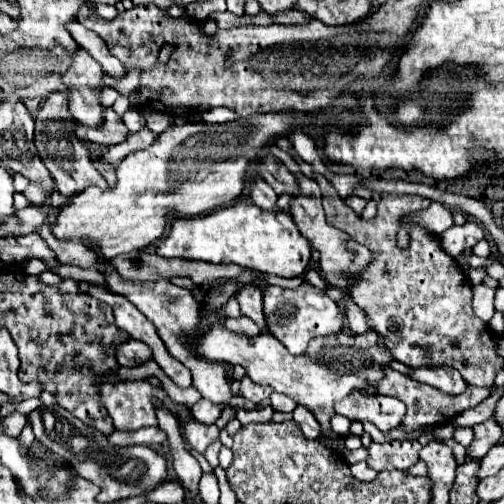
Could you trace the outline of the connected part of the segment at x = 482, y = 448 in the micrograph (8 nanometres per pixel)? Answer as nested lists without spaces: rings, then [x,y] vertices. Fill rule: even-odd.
[[[488,419],[480,425],[474,425],[474,433],[476,433],[476,437],[474,437],[472,445],[468,447],[468,455],[472,459],[482,459],[486,455],[486,451],[500,441],[502,427],[498,425],[496,419]]]

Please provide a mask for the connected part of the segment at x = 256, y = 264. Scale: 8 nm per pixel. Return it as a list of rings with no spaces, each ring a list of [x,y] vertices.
[[[236,201],[206,217],[172,219],[168,237],[162,237],[162,243],[156,245],[156,253],[162,257],[200,259],[210,263],[238,263],[278,277],[300,277],[310,263],[312,247],[300,235],[288,213],[266,213],[250,201]]]

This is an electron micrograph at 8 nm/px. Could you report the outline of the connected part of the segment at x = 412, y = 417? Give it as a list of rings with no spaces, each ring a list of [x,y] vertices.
[[[386,369],[386,377],[382,381],[378,381],[378,393],[380,395],[392,395],[400,401],[406,403],[406,415],[402,419],[402,425],[406,429],[416,429],[420,425],[442,425],[452,421],[452,417],[464,409],[476,407],[480,401],[484,401],[490,395],[490,389],[478,389],[478,387],[468,387],[462,395],[446,395],[442,391],[438,391],[436,387],[418,383],[414,379],[410,379],[408,375],[402,375],[398,371]]]

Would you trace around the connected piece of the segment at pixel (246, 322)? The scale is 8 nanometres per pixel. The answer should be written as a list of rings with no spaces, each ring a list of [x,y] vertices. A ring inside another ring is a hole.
[[[240,317],[240,319],[226,319],[224,321],[224,327],[230,329],[232,333],[240,333],[240,335],[248,335],[248,337],[256,337],[260,335],[260,327],[256,327],[256,323],[252,319],[246,319],[246,317]]]

